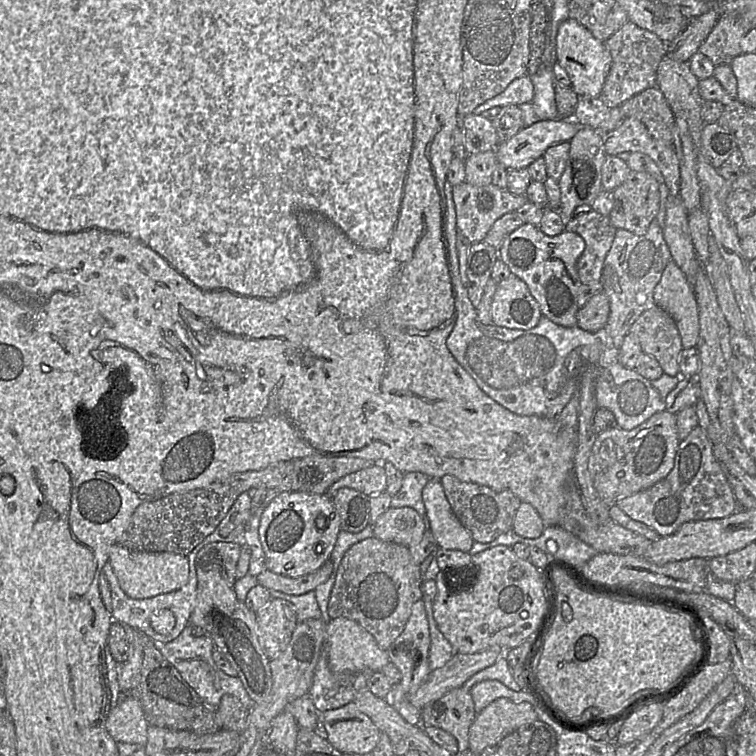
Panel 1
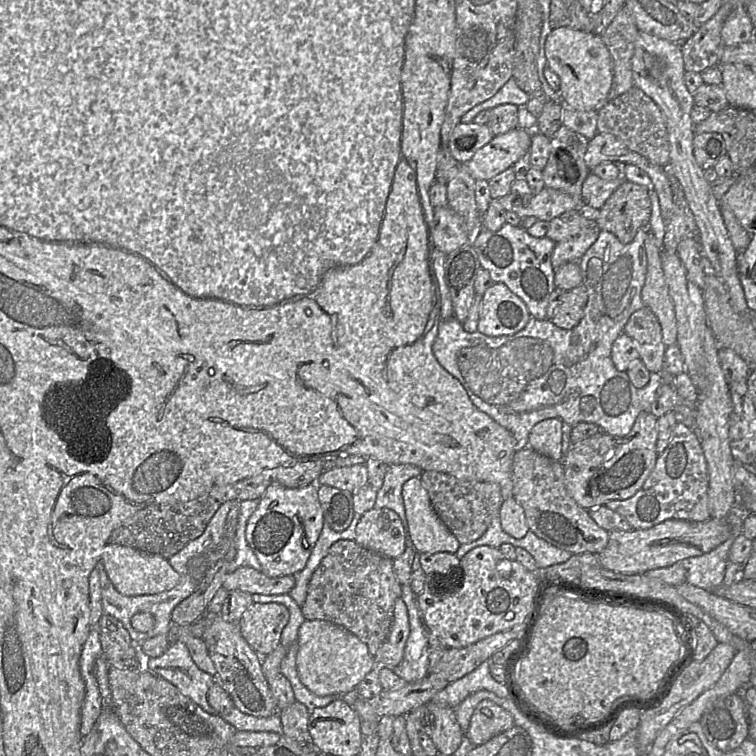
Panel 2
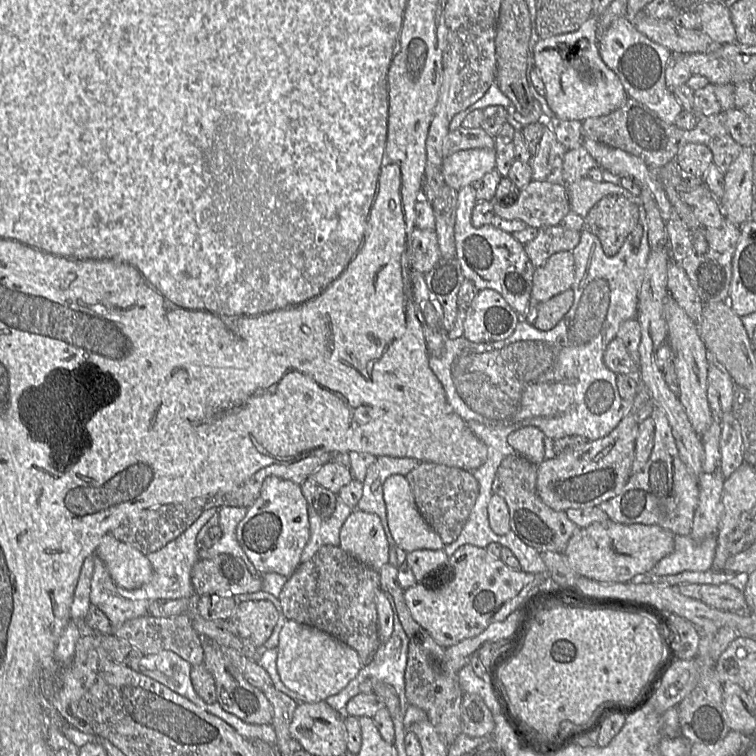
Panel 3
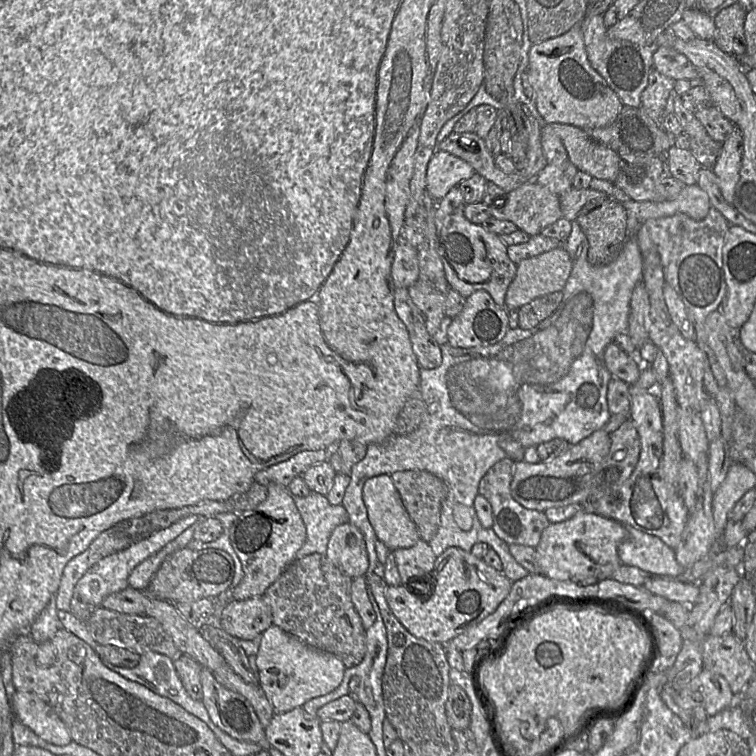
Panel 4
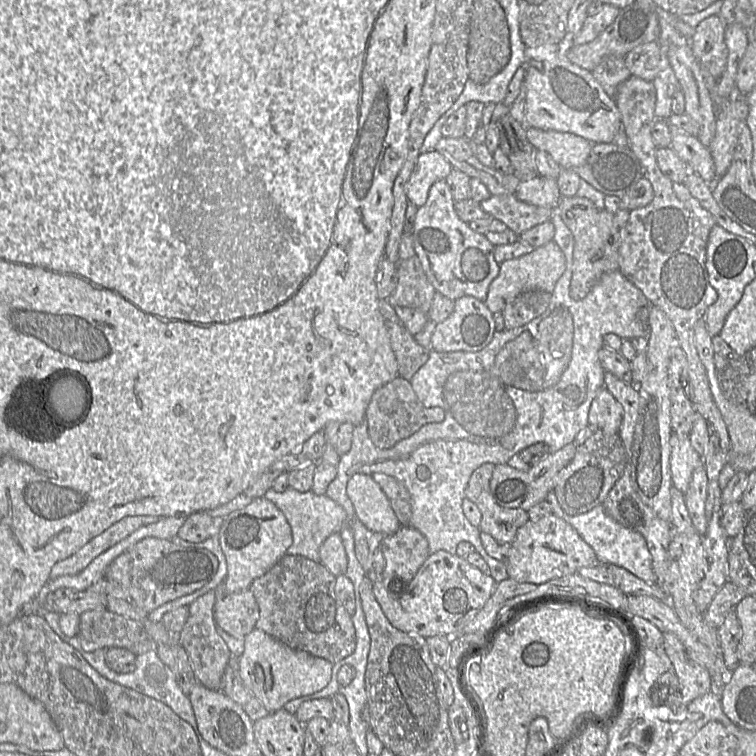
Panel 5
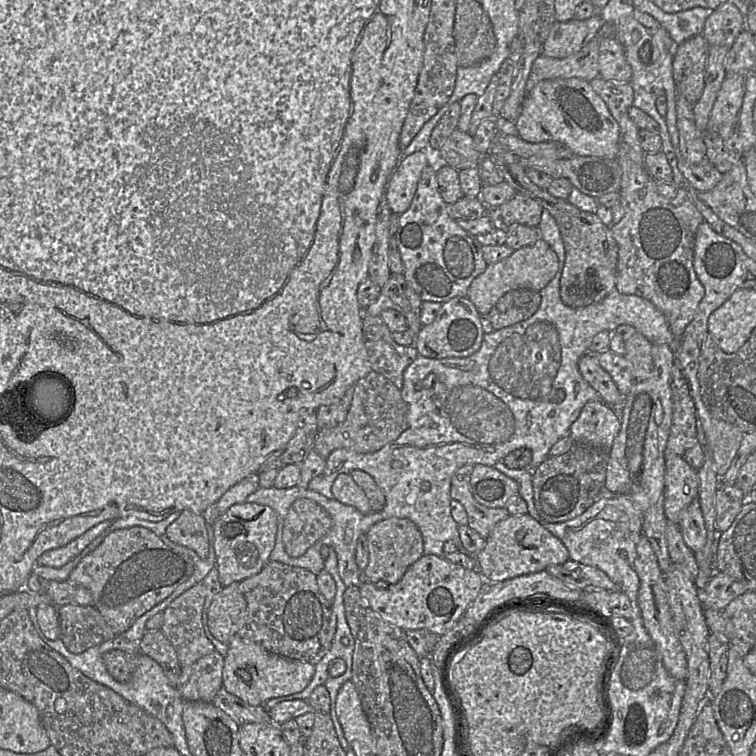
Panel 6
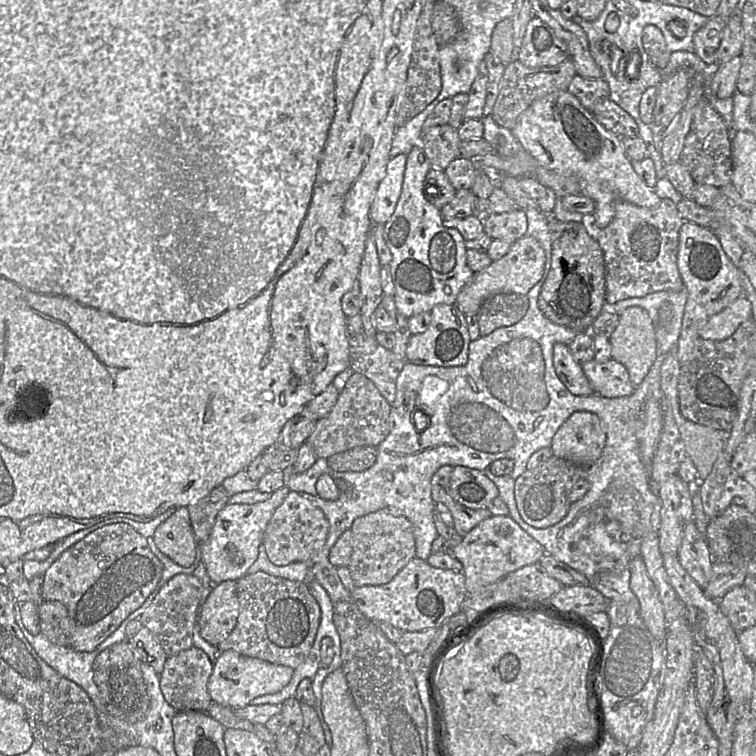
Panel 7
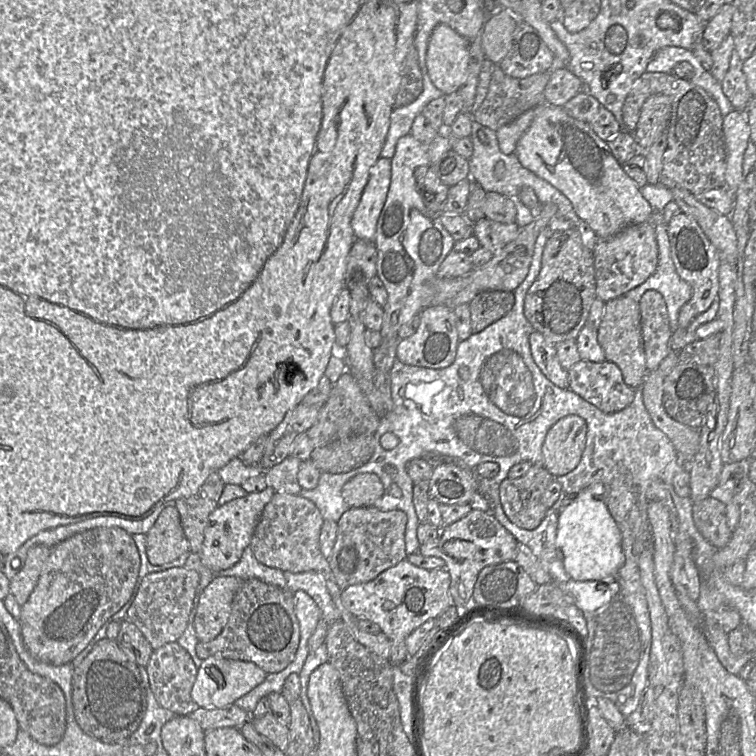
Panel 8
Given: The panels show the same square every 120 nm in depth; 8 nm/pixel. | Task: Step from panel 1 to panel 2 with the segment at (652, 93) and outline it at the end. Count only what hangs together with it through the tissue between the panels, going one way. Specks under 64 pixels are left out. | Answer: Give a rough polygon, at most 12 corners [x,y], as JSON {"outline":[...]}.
{"outline":[[633,87],[598,108],[612,134],[651,163],[670,157],[666,118]]}

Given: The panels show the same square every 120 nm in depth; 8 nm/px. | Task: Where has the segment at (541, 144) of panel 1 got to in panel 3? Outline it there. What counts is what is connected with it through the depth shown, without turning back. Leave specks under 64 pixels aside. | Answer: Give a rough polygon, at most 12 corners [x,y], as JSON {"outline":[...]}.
{"outline":[[495,148],[445,156],[442,174],[459,191],[494,170]]}

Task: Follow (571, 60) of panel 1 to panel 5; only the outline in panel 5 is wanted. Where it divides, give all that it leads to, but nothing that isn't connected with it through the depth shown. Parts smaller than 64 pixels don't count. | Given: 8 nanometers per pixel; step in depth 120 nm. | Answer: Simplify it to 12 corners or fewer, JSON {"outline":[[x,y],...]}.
{"outline":[[567,41],[526,47],[524,123],[612,143],[614,97]]}

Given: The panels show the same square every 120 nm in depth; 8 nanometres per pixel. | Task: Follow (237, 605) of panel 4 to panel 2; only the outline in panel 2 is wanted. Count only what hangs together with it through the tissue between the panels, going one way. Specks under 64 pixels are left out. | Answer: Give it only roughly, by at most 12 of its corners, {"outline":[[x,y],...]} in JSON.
{"outline":[[253,603],[237,622],[262,656],[281,642],[290,619],[279,603]]}

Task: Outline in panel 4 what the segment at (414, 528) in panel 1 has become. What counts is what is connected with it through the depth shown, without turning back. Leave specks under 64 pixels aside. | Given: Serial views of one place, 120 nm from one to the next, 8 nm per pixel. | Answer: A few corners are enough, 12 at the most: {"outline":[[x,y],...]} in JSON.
{"outline":[[349,522],[333,530],[325,556],[351,578],[369,568],[364,536]]}

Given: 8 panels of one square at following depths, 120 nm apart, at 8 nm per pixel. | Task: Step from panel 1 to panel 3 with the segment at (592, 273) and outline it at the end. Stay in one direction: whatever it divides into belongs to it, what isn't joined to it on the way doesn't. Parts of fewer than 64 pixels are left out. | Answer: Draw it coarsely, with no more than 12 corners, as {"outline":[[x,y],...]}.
{"outline":[[560,224],[539,229],[524,245],[535,267],[578,245],[581,231]]}

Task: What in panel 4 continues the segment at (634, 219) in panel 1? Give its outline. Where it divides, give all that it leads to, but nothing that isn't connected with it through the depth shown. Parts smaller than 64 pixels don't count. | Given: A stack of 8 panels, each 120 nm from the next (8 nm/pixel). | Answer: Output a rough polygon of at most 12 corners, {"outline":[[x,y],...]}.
{"outline":[[613,198],[583,206],[575,222],[591,265],[615,260],[630,236]]}

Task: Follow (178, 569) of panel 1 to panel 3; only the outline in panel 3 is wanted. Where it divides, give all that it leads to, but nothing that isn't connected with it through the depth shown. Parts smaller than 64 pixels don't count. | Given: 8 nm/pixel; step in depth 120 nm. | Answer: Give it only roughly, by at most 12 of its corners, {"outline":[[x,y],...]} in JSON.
{"outline":[[111,534],[96,555],[122,588],[153,577],[147,556]]}

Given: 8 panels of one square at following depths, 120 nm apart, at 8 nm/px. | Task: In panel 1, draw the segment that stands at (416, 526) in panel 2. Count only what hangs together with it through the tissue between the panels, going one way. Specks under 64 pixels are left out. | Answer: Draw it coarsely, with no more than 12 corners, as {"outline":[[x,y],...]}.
{"outline":[[438,479],[422,491],[438,547],[469,552],[474,540]]}

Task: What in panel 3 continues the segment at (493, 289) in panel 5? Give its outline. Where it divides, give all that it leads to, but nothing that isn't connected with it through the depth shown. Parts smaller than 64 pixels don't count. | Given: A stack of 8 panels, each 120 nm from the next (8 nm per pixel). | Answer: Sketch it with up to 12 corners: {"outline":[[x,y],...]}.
{"outline":[[572,252],[551,255],[534,272],[532,301],[571,289]]}

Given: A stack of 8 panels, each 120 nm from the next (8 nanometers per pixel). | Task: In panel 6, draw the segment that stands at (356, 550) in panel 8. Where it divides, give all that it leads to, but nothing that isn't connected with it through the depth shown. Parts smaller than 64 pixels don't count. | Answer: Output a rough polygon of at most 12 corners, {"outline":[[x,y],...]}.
{"outline":[[388,518],[364,536],[366,582],[401,580],[423,553],[414,523]]}

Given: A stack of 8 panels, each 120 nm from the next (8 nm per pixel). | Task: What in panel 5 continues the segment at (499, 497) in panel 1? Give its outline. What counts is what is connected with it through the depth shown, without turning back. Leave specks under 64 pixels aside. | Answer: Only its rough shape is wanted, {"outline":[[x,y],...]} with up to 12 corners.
{"outline":[[394,477],[372,478],[388,497],[401,525],[409,525],[412,505],[406,487]]}

